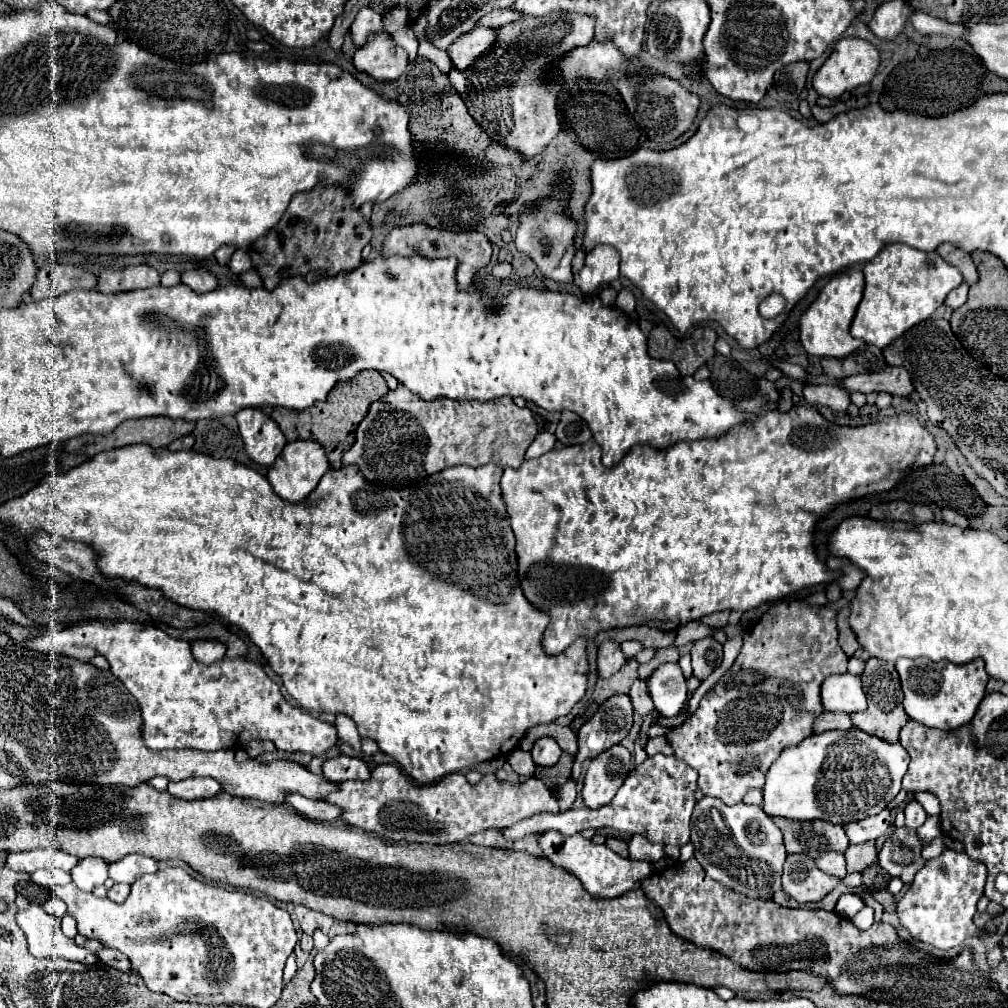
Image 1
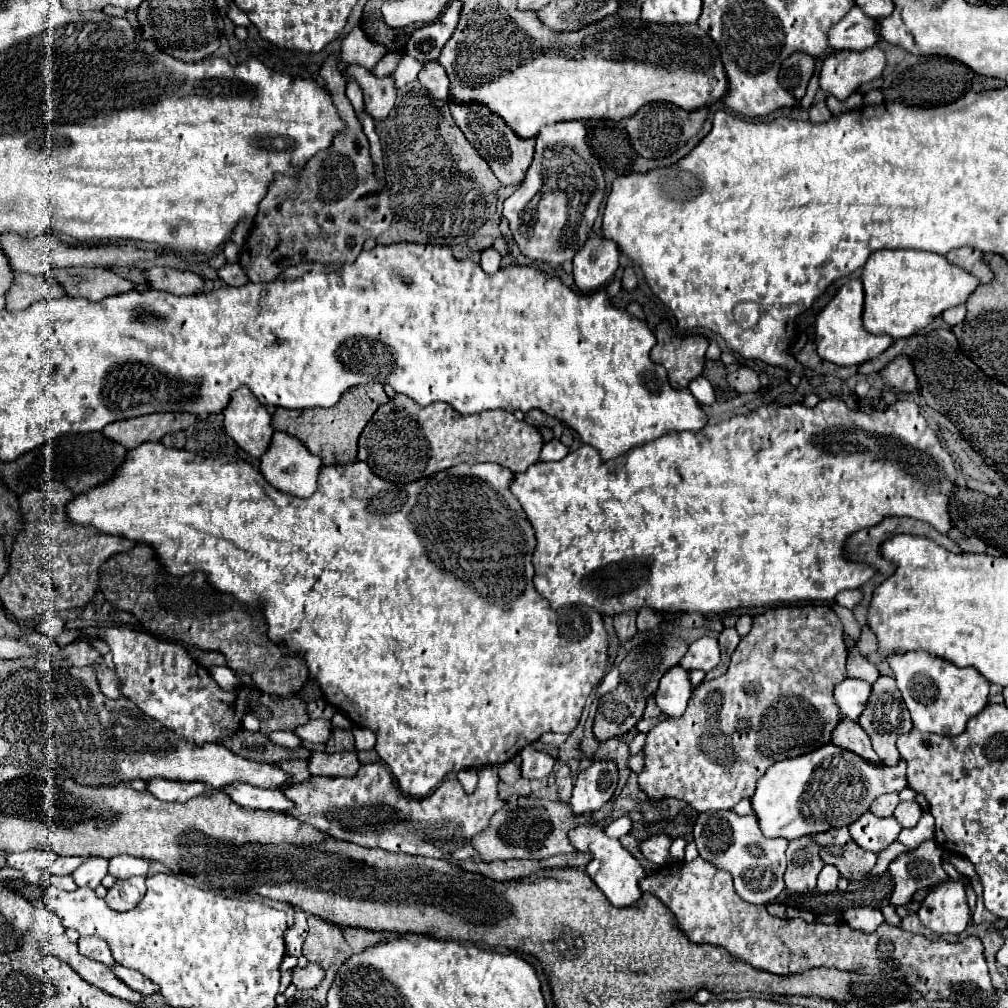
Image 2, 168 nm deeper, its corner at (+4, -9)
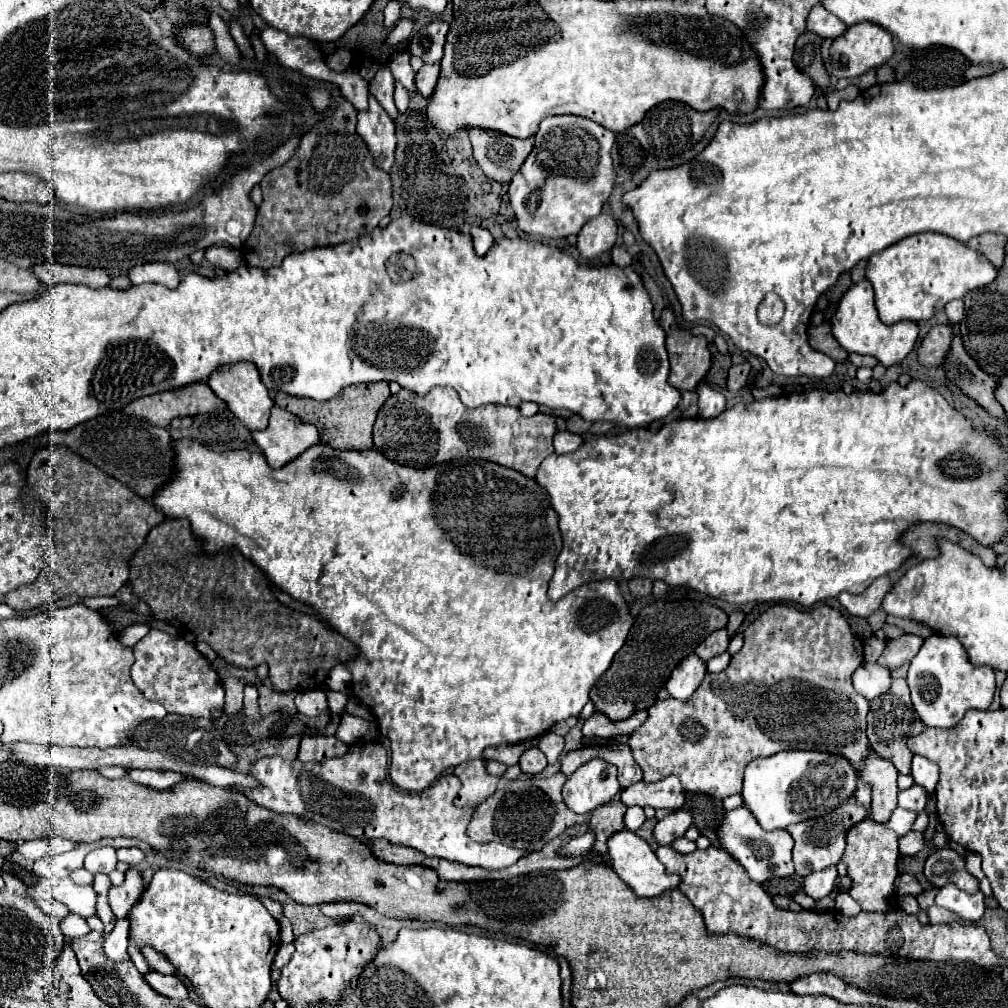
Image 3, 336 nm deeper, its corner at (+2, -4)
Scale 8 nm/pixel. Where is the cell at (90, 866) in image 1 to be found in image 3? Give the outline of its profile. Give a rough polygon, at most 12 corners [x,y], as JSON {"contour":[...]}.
{"contour":[[100,847],[86,855],[92,873],[110,873],[116,867],[116,849]]}

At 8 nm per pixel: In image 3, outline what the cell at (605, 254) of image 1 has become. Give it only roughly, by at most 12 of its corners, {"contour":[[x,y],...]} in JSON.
{"contour":[[592,217],[578,233],[578,251],[594,259],[616,241],[616,219]]}

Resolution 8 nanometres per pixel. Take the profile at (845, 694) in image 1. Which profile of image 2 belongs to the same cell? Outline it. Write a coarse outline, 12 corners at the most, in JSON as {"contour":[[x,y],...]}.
{"contour":[[846,678],[834,688],[840,714],[858,720],[870,684]]}

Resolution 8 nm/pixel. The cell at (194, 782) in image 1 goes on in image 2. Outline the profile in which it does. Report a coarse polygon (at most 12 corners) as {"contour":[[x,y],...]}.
{"contour":[[148,780],[148,790],[164,802],[188,802],[204,794],[202,782]]}

